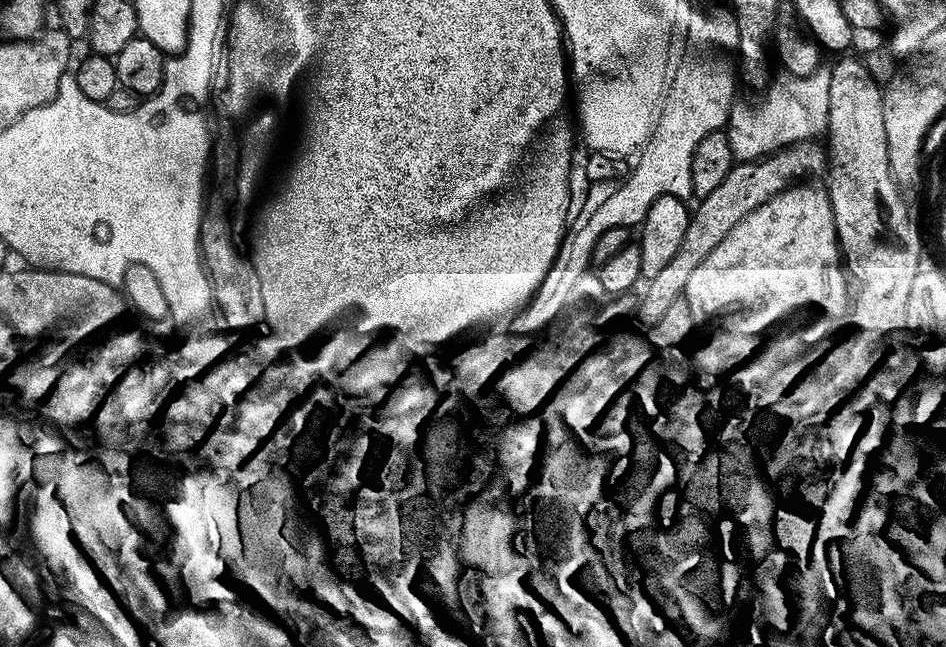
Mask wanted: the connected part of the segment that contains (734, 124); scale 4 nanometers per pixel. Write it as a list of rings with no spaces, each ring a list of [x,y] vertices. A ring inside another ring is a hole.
[[[817,70],[809,76],[780,74],[759,97],[760,105],[733,103],[726,131],[730,138],[730,150],[736,155],[737,161],[763,160],[793,144],[812,142],[823,137],[828,130],[830,76],[831,71],[828,70]]]

